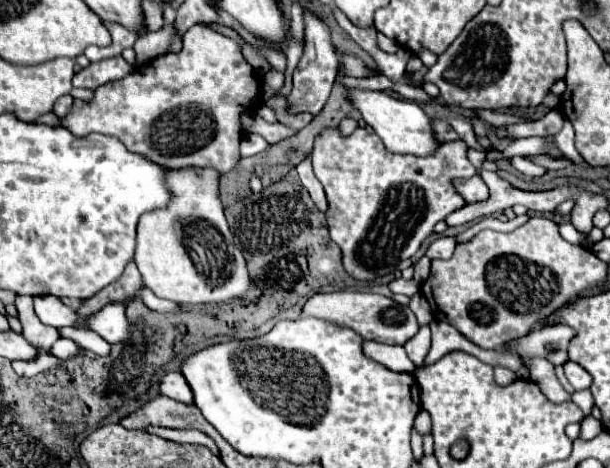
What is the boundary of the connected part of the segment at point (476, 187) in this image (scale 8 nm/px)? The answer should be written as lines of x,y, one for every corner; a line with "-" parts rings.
472,176
472,178
456,178
454,182
456,190
460,190
462,198
466,198
466,202
480,202
488,198
488,186
482,182
480,176

